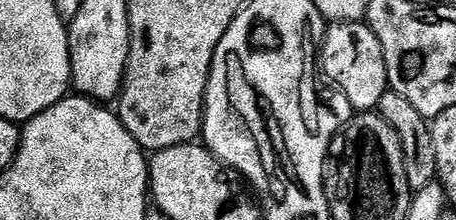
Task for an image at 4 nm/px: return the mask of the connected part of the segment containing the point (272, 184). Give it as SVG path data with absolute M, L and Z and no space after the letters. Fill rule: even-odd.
M237 18L228 24L222 45L215 54L210 85L205 94L206 110L203 114L201 137L203 143L208 146L212 145L214 140L219 161L240 173L249 185L252 184L261 195L260 197L272 199L280 195L280 192L276 192L276 186L280 186L282 178L292 178L292 176L270 174L270 170L266 170L270 162L262 158L262 150L274 150L274 146L262 146L262 142L258 142L258 134L278 134L278 138L282 138L278 146L292 146L294 142L290 142L288 132L294 132L294 130L286 126L285 116L282 117L282 122L278 122L278 116L274 114L274 126L270 126L270 122L262 122L262 106L258 106L258 126L254 126L254 110L238 110L238 102L232 102L234 94L250 94L250 98L258 98L258 102L262 102L261 87L252 82L244 62L248 54L254 54L254 48L256 48L254 36L262 23L255 18L244 19ZM246 114L250 114L250 118L246 118ZM254 130L258 130L258 134L254 134Z

